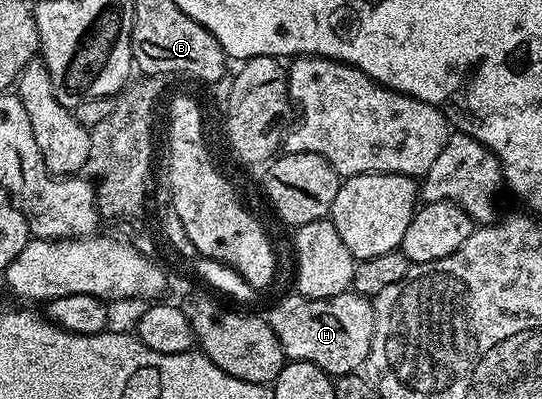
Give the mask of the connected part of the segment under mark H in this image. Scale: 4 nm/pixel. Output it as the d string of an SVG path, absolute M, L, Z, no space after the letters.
M293 292L277 300L267 313L267 321L275 336L279 336L286 359L313 362L330 376L360 371L369 359L373 304L360 294L346 292L330 298L303 298Z

